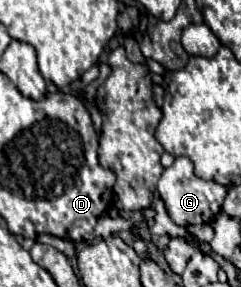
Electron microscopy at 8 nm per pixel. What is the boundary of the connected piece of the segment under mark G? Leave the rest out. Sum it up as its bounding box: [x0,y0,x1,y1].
[158,158,220,226]

